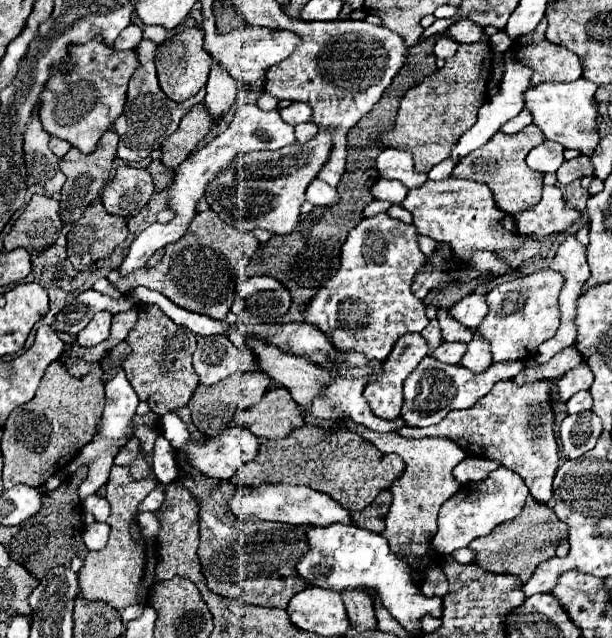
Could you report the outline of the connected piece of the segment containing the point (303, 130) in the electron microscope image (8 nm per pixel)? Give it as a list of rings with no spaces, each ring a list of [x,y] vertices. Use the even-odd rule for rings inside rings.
[[[309,122],[309,124],[297,124],[297,126],[295,126],[295,138],[297,138],[299,144],[305,144],[305,142],[311,140],[317,132],[319,132],[319,128],[317,128],[313,122]]]

